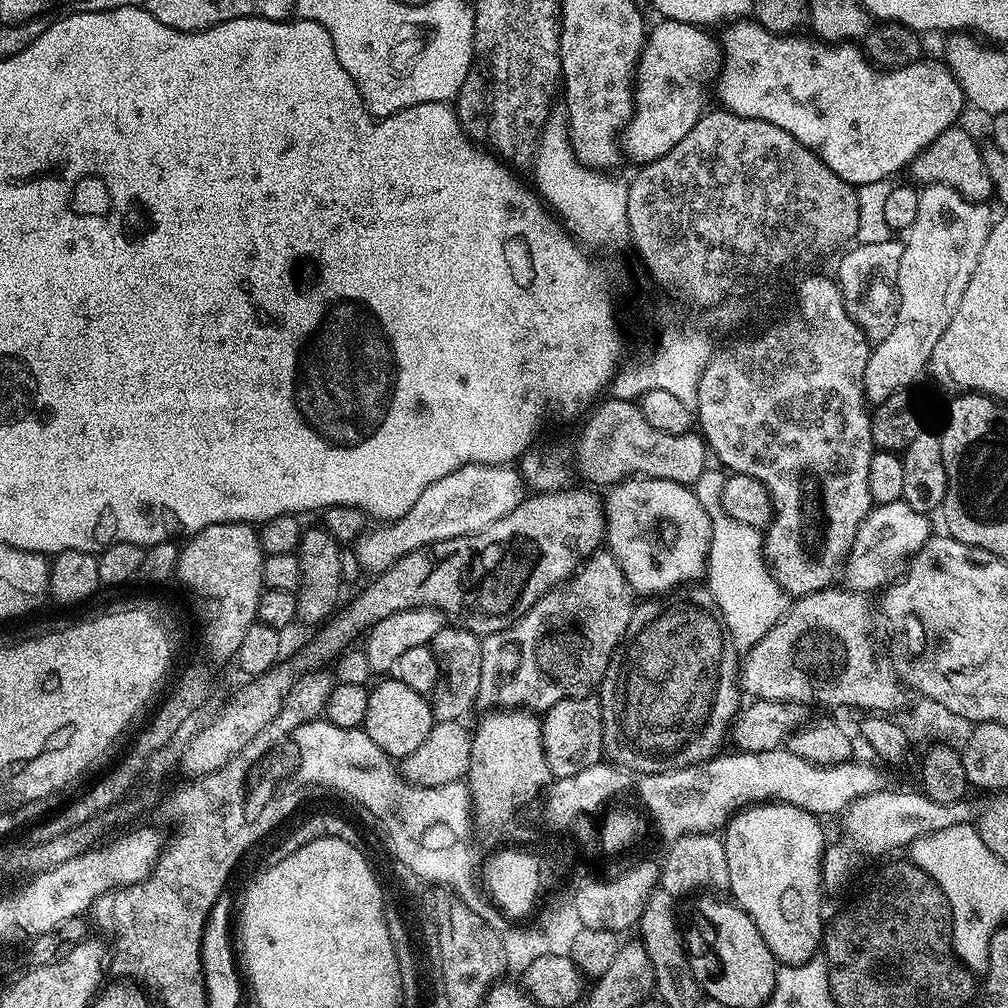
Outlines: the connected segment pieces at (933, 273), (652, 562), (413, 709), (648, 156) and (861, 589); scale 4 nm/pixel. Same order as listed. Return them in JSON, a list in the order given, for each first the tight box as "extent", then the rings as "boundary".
[{"extent":[864,184,994,405],"boundary":[[[929,184],[920,192],[918,214],[914,214],[914,222],[906,230],[902,262],[898,266],[898,322],[894,322],[894,330],[890,330],[890,334],[886,334],[886,338],[869,351],[866,362],[864,395],[869,405],[880,404],[886,398],[890,398],[890,394],[907,389],[907,384],[914,383],[923,372],[925,375],[934,346],[938,346],[938,338],[942,338],[946,326],[950,326],[950,318],[954,318],[954,310],[958,310],[962,294],[966,294],[966,286],[974,274],[974,266],[978,266],[978,257],[982,254],[982,246],[986,246],[986,238],[993,223],[994,215],[992,216],[988,206],[962,198],[962,194],[946,186]]]},{"extent":[606,478,712,598],"boundary":[[[629,478],[620,481],[611,489],[612,492],[606,496],[606,544],[613,556],[615,556],[622,574],[626,578],[628,585],[632,587],[633,593],[643,594],[648,598],[656,598],[661,594],[667,594],[673,590],[679,589],[681,586],[691,585],[693,582],[705,575],[708,566],[708,551],[710,550],[710,538],[712,537],[712,519],[706,514],[706,510],[702,510],[702,502],[698,502],[698,498],[692,492],[691,487],[687,484],[675,484],[669,480],[649,480],[647,478]]]},{"extent":[363,678,433,758],"boundary":[[[384,678],[380,685],[368,693],[366,702],[366,718],[363,730],[374,741],[374,746],[382,750],[387,756],[403,758],[414,754],[426,734],[430,734],[433,726],[432,706],[429,697],[423,692],[412,690],[397,678]]]},{"extent":[622,19,718,166],"boundary":[[[661,19],[659,23],[653,28],[651,25],[634,67],[634,107],[630,119],[622,128],[623,155],[625,152],[630,159],[637,160],[640,166],[654,162],[662,158],[662,154],[674,150],[674,146],[678,146],[678,142],[682,142],[682,138],[686,138],[686,134],[690,134],[692,127],[700,121],[700,79],[704,71],[718,60],[717,45],[716,48],[712,45],[703,27],[677,20]]]},{"extent":[842,499,930,593],"boundary":[[[903,499],[889,504],[877,504],[869,511],[856,530],[856,539],[846,555],[846,563],[842,568],[842,576],[848,579],[847,587],[857,593],[865,593],[879,586],[884,580],[884,571],[888,564],[883,560],[888,548],[909,548],[915,550],[930,538],[928,532],[929,517],[923,512],[915,512]]]}]

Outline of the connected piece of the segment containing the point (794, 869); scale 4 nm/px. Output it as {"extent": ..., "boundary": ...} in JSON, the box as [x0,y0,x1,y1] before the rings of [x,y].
{"extent":[722,802,826,965],"boundary":[[[765,802],[739,809],[736,815],[728,821],[722,832],[724,849],[726,850],[726,870],[728,871],[727,891],[729,893],[732,892],[731,899],[735,904],[743,912],[750,914],[754,926],[758,926],[758,934],[762,934],[766,946],[770,946],[770,950],[776,955],[777,961],[781,965],[806,962],[817,955],[822,948],[822,933],[826,924],[823,919],[820,921],[820,884],[822,885],[822,861],[826,851],[826,845],[824,845],[824,832],[820,829],[820,824],[821,821],[813,816],[811,812],[802,810],[798,806],[781,804],[779,802]]]}

